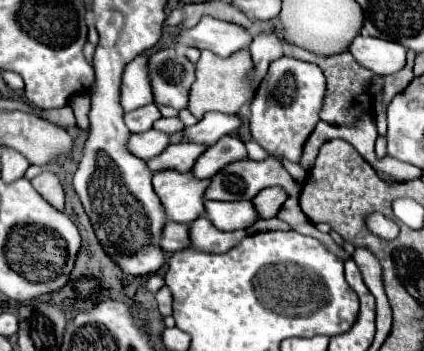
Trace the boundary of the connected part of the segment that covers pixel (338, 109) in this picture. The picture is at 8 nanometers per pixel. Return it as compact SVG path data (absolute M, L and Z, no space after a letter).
M292 47L292 55L298 57L298 59L316 63L324 71L326 95L324 95L324 103L322 103L322 111L320 111L322 121L336 123L336 125L352 125L356 121L356 117L360 117L362 113L372 109L372 95L368 93L368 83L374 77L374 73L364 69L362 65L358 65L356 59L348 51L338 53L338 55L322 57L322 55L316 55L316 53L300 49L300 47Z

